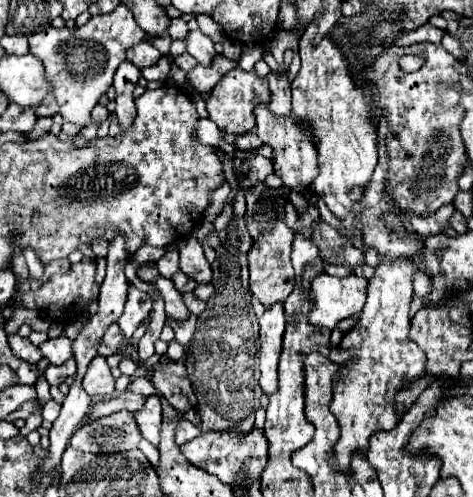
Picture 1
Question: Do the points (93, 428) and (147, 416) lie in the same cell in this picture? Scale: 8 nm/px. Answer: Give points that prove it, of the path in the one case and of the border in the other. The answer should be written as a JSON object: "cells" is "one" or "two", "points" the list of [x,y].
{"cells":"two","points":[[134,412],[136,423],[138,423],[140,433],[142,434],[143,438]]}

